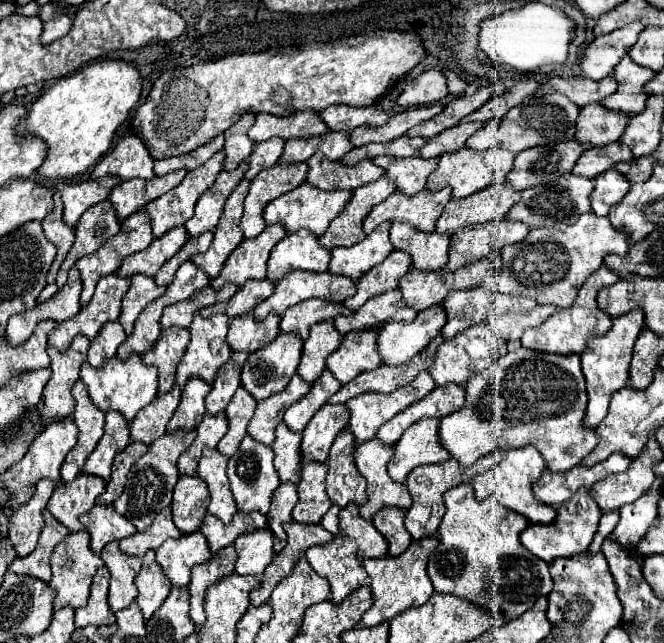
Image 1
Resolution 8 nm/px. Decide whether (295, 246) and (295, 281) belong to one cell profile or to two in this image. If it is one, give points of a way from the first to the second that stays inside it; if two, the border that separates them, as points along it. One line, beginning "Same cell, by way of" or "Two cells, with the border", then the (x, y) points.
Two cells, with the border (275, 285), (278, 282), (280, 282), (280, 280), (283, 280), (290, 272), (296, 270), (317, 273), (328, 271)

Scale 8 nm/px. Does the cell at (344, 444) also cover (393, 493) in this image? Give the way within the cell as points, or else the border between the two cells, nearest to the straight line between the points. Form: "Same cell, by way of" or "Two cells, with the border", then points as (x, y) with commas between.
Two cells, with the border (355, 445), (353, 453), (354, 462), (358, 472), (367, 482), (367, 499), (359, 507)

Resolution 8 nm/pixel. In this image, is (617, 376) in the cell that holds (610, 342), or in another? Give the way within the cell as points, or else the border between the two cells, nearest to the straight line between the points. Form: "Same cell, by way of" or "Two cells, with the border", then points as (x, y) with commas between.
Same cell, by way of (611, 368)

